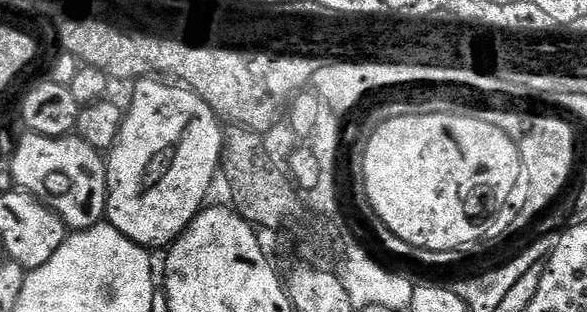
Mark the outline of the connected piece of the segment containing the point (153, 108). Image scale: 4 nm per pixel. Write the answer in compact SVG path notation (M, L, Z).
M143 78L134 85L131 105L126 105L123 125L115 145L106 153L107 161L107 215L106 223L112 224L125 238L137 242L148 250L166 250L188 228L193 218L208 203L211 183L221 168L223 159L224 125L215 111L191 88L175 82L162 84L159 78Z

